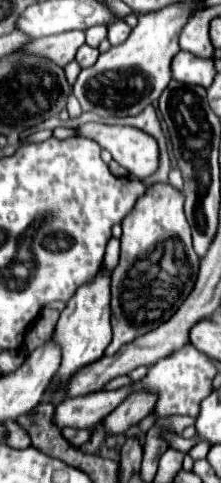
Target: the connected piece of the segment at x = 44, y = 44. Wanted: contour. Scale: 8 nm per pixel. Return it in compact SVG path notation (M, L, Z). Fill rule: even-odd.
M66 31L60 35L52 35L52 37L42 37L34 43L28 45L30 53L36 55L44 55L48 59L52 59L54 63L58 63L60 67L64 67L66 63L70 63L78 51L78 47L84 45L84 31Z

